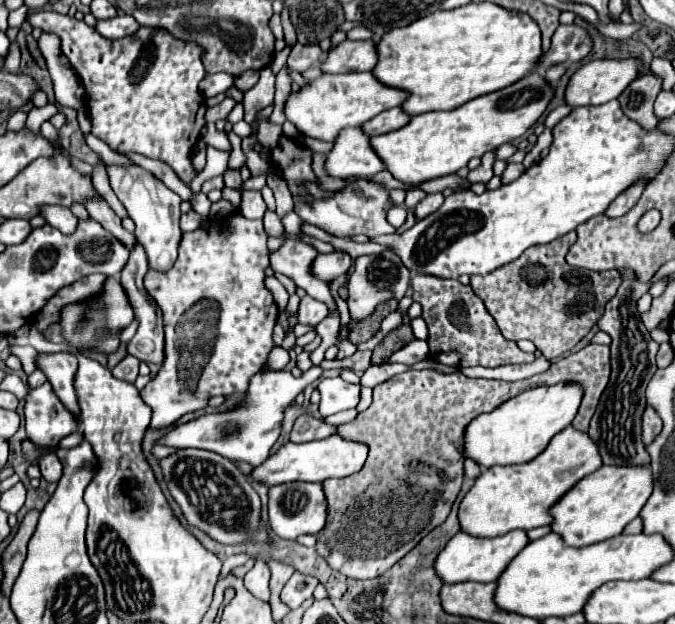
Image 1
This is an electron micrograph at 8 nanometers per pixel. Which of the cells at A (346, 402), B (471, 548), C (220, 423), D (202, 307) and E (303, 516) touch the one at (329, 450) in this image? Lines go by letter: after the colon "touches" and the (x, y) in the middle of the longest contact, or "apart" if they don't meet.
A: apart
B: apart
C: touches (263, 462)
D: apart
E: touches (296, 481)

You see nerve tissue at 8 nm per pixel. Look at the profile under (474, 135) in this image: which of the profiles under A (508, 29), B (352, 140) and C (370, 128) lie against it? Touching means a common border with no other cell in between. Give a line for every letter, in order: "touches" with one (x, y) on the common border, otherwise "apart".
A: touches (476, 97)
B: touches (377, 153)
C: touches (393, 130)

